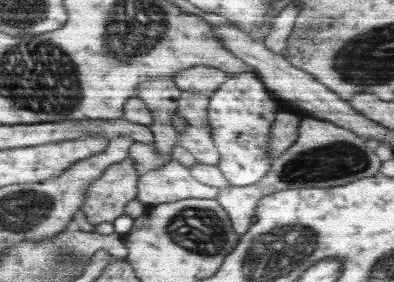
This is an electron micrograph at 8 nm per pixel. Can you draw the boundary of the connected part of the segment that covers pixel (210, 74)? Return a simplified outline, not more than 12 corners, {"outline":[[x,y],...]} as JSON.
{"outline":[[198,66],[176,74],[176,89],[210,98],[229,74]]}

